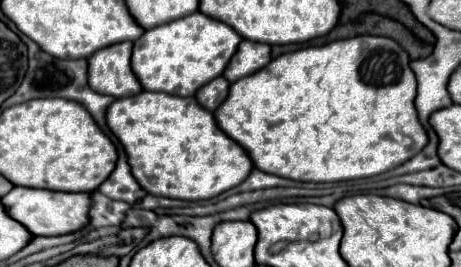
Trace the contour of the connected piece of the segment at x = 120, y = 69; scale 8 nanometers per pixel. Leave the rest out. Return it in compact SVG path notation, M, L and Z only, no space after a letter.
M119 42L89 58L89 86L113 98L135 96L143 88L131 70L133 42Z

